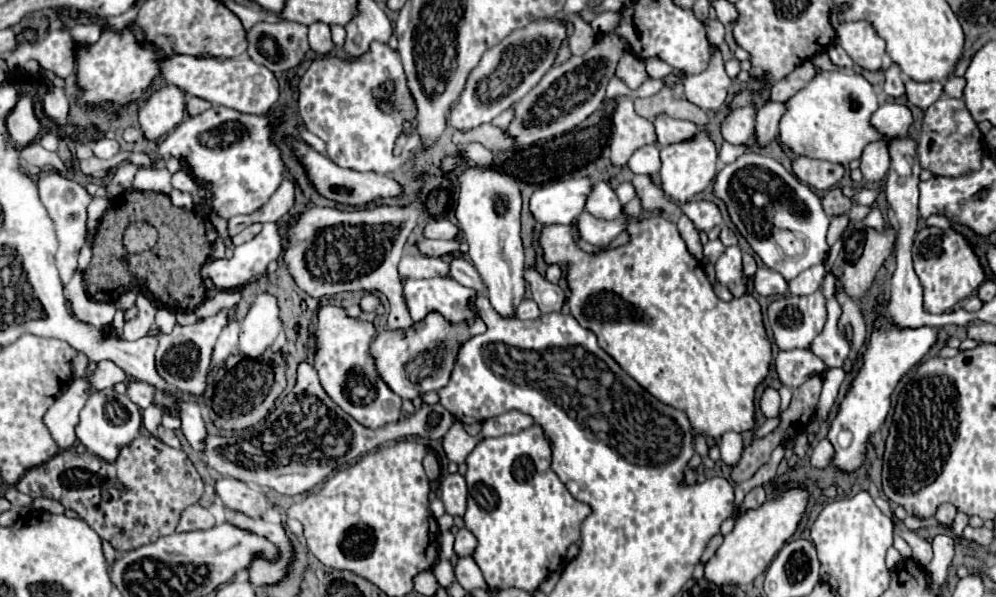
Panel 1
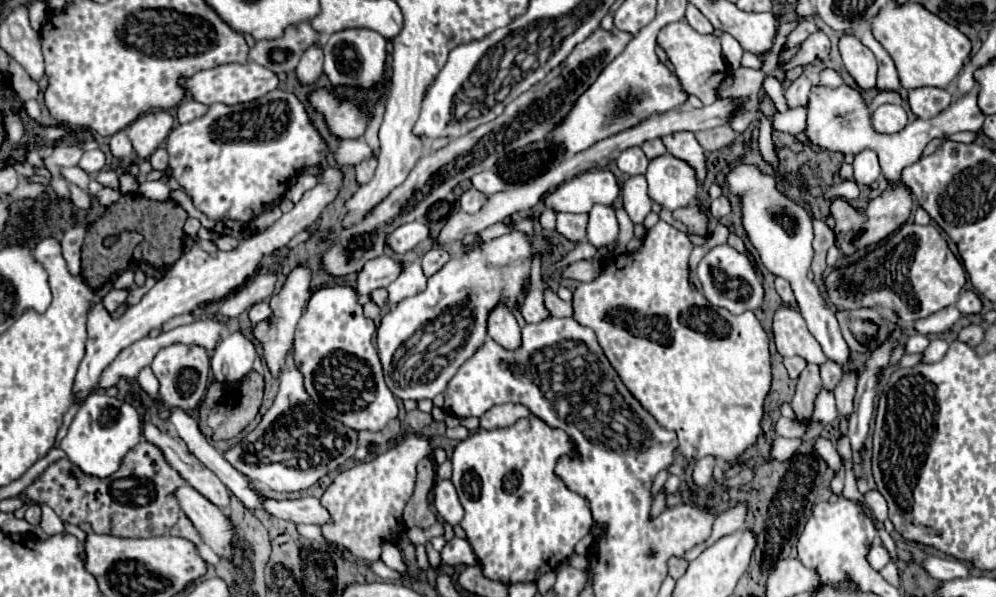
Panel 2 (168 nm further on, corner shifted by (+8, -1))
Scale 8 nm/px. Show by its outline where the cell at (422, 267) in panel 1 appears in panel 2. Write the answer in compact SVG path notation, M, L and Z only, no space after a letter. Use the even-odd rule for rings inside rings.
M380 256L364 264L362 272L358 274L358 292L370 294L376 288L386 288L402 274L402 262L394 256Z

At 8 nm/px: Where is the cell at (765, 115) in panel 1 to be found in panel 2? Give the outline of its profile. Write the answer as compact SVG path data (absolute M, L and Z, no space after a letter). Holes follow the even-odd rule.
M800 76L798 80L794 80L790 84L790 88L786 90L786 104L788 108L800 108L808 102L808 92L810 92L810 80L806 76Z

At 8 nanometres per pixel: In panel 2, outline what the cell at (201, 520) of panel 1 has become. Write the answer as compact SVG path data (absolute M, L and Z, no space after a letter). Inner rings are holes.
M186 514L180 516L180 520L178 520L178 522L174 524L174 528L170 530L170 534L172 534L172 536L186 538L186 540L190 540L190 542L194 542L194 544L200 544L200 542L202 542L202 538L198 536L198 530L194 528L194 524L190 524L190 518L188 518Z

